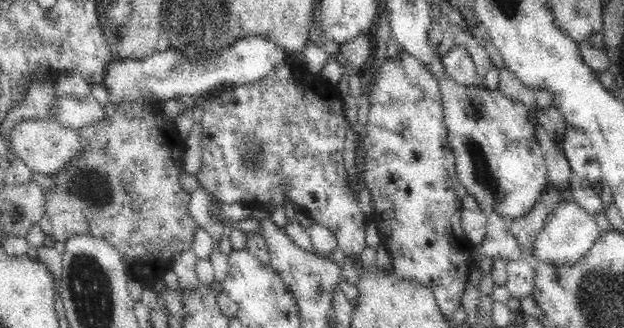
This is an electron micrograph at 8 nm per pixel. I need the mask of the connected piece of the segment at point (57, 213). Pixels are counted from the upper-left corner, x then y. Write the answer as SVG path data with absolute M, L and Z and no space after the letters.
M137 99L125 102L121 101L117 104L109 103L104 105L104 107L106 113L100 121L80 129L81 136L84 136L85 140L89 140L84 153L80 157L77 157L68 167L65 167L62 171L51 176L54 185L46 192L44 215L41 217L39 226L45 235L53 238L54 242L64 243L68 238L78 233L100 236L108 240L109 244L112 244L113 248L117 249L117 252L121 252L125 260L131 262L131 270L133 270L139 278L145 278L145 276L151 276L151 274L155 274L155 272L159 272L159 270L165 270L165 266L171 264L174 254L189 250L192 246L195 231L200 227L197 221L190 215L189 203L191 195L179 186L179 178L177 178L177 176L184 171L183 155L185 154L187 137L176 122L165 121L165 117L162 115L162 108L155 102Z

